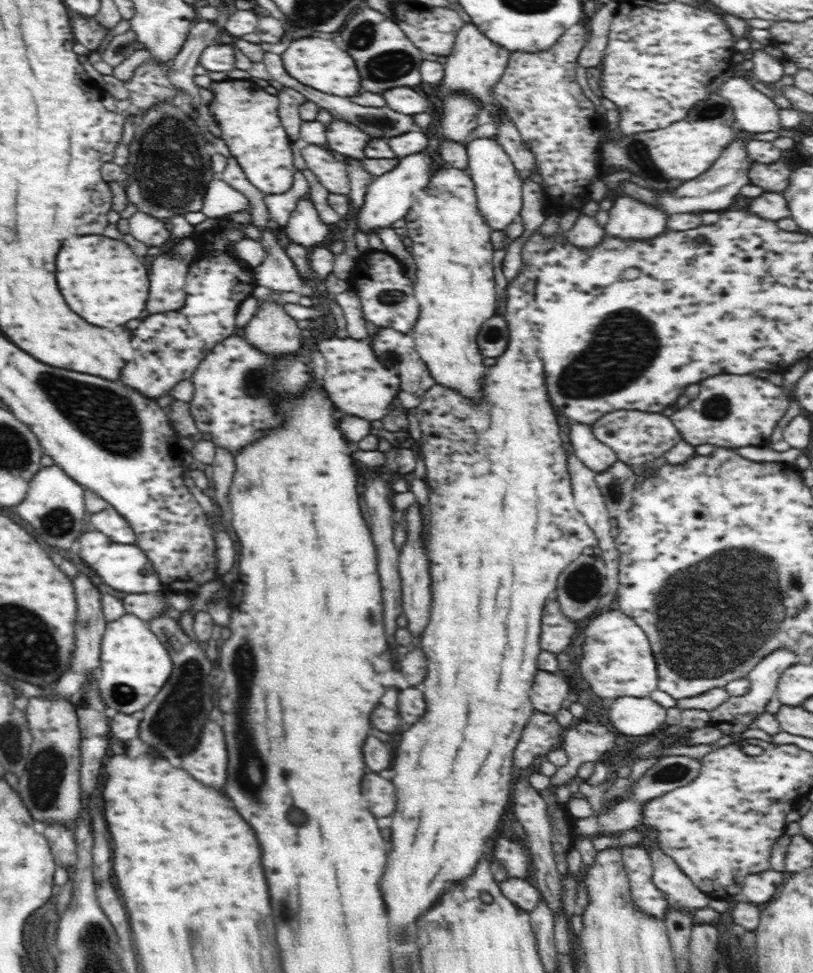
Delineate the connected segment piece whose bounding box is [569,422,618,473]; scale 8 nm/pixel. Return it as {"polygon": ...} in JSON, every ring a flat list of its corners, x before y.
{"polygon":[[578,422,570,426,570,444,573,453,581,462,595,473,603,473,618,460,612,447,600,442,593,436,592,425]]}

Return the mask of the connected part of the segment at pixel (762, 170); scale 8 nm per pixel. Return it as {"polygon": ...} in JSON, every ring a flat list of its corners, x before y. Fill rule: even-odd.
{"polygon":[[784,157,769,163,752,161,750,165,750,182,764,188,764,192,784,194,784,186,788,186,788,178,792,174,794,166]]}

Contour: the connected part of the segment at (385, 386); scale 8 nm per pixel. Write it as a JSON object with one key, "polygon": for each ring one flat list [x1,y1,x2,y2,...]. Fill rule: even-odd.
{"polygon":[[331,337,318,342,316,347,318,347,324,363,324,372,322,372,321,375,321,380,324,381,324,390,327,390,328,398,332,399,332,403,336,404,336,409,340,410,340,412,356,415,371,421,384,418,384,416,390,412,392,400,397,396,400,399,401,407,412,406,412,409,414,409,422,402,422,398,420,398,420,401,416,401,416,404,406,404,406,402,402,402,404,396,407,396,406,398,412,398,412,400,414,400,414,396,411,396,410,392,402,392,402,394,398,392,400,376,398,376,396,372,392,372,392,370,386,370,386,368,376,360,376,356,372,353,372,347,370,347,369,339,364,341,350,338,338,340]]}

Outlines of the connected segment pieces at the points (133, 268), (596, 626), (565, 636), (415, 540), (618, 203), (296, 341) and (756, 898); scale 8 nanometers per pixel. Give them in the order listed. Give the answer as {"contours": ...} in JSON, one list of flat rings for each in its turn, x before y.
{"contours":[[[96,234,74,238,72,246,62,246,56,256,56,280,70,308,96,326,116,326,144,316,148,270,122,240]],[[612,610,596,616,584,630,584,646,582,646,582,662,580,672,588,682,590,690,598,698,612,700,622,696,648,698,650,692,656,690,658,668,642,628,622,614,620,610]],[[554,593,548,598,543,612,539,638,541,650,554,654,565,651,572,642,572,636,578,632,578,622,562,612,560,599]],[[415,504,404,510,406,529,408,529,408,542,399,551,399,577,401,582,402,611,407,616,407,628,414,638,421,638,425,627,428,626,432,605,432,591,430,590,430,574,428,574,428,560,426,552,420,544,421,517]],[[618,194,609,209,609,220,605,224,605,233,612,238,642,238,656,237,656,234,666,230,668,216,662,208,636,200,634,196]],[[268,302,246,326,246,338,252,346,266,352,296,352,302,348,296,322,278,304]],[[768,870,762,874,752,874,744,878,742,884,742,896,754,904,770,902,778,890,778,886,784,882,784,874,776,870]]]}

